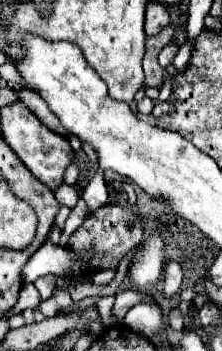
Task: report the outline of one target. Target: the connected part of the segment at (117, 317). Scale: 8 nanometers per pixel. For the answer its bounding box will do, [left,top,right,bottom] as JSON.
[113,290,141,322]

